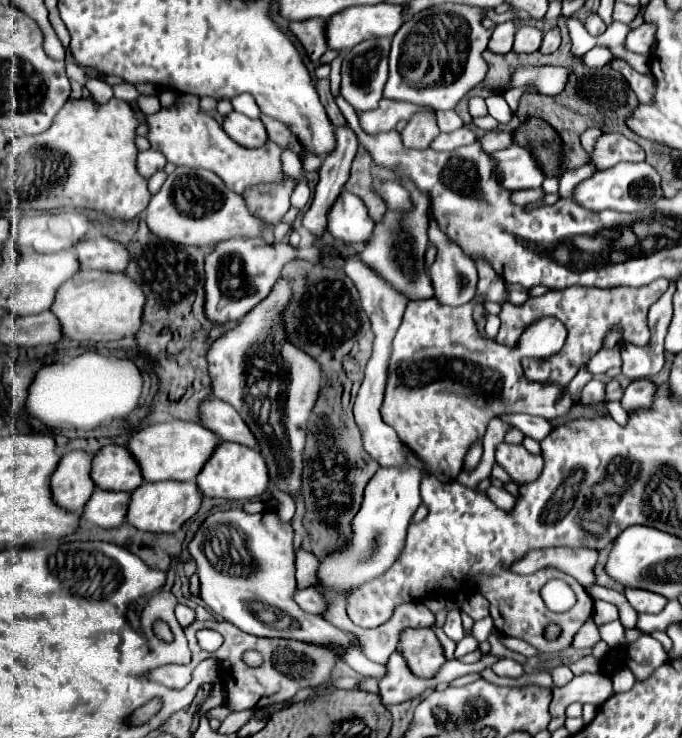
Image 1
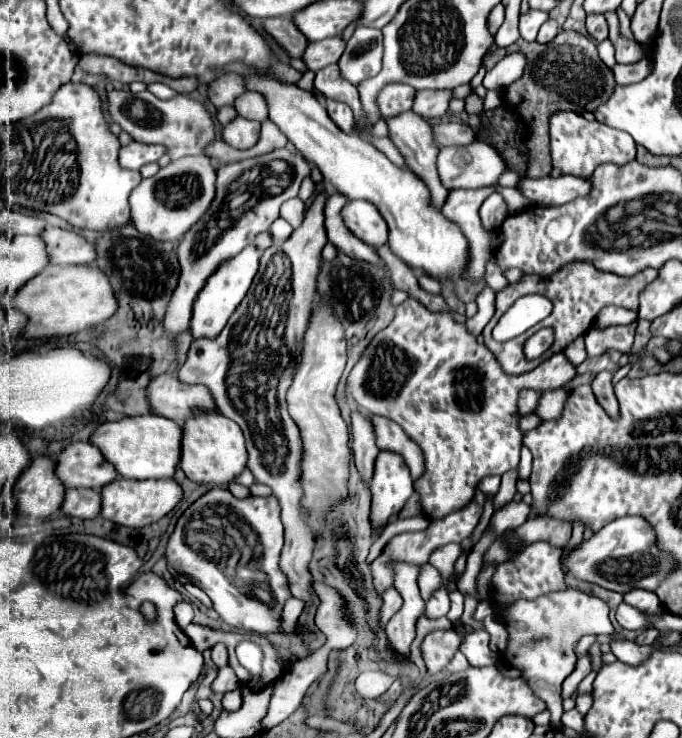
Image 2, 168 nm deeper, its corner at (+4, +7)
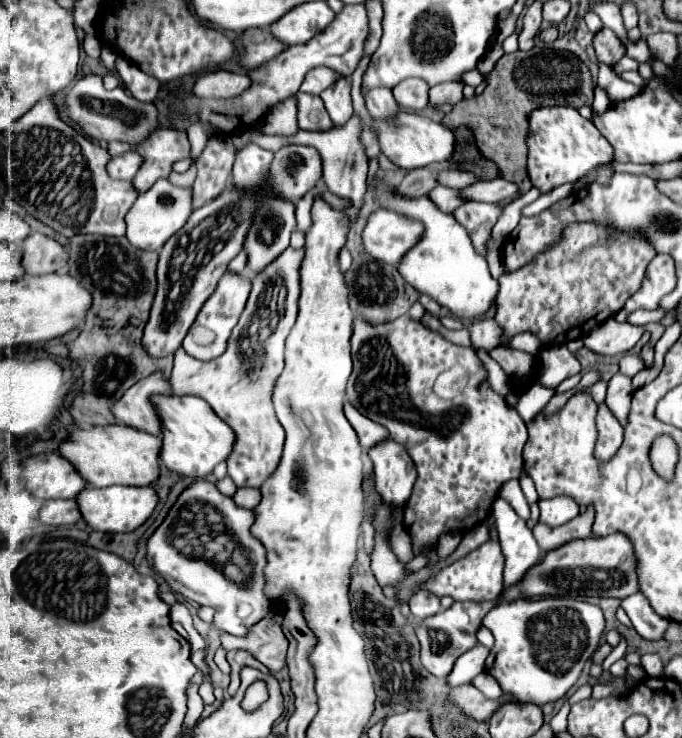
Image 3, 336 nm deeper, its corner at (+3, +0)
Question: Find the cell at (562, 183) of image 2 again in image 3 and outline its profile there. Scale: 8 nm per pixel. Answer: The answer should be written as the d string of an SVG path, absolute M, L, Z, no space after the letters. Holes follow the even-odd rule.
M502 178L478 180L466 188L460 188L462 200L474 200L474 202L498 202L504 198L512 198L516 194L518 194L518 186Z

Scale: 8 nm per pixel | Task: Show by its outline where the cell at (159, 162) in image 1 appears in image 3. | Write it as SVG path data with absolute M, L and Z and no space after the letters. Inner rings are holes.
M130 150L130 152L122 154L122 156L112 158L108 162L106 170L108 170L108 176L114 178L114 180L132 180L134 174L138 172L140 164L142 164L142 158L134 150Z

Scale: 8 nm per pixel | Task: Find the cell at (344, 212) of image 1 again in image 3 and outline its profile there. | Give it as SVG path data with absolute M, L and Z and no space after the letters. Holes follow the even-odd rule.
M390 210L372 212L362 238L364 248L376 260L386 264L398 264L410 248L418 244L424 234L424 226L418 220L402 216Z

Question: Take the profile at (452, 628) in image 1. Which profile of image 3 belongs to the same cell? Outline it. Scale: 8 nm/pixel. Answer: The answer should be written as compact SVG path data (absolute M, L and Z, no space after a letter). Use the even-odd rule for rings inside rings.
M418 592L416 596L410 598L410 610L418 620L434 616L434 612L440 610L440 598L434 596L432 592Z

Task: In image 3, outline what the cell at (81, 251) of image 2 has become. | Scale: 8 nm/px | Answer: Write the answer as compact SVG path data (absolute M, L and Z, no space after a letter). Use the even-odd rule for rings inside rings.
M32 232L20 246L22 268L26 274L50 274L66 266L66 250L50 236Z

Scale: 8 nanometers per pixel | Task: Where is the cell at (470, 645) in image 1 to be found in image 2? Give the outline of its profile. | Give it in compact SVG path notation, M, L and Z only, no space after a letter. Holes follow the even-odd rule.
M471 631L461 641L461 653L467 657L469 665L485 667L495 665L497 655L489 649L489 633L487 631Z

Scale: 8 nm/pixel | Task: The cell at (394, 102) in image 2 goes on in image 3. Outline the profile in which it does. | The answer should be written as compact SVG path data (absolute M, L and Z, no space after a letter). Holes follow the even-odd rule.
M420 78L402 80L398 86L392 88L396 102L404 110L424 110L428 106L428 90L430 86Z

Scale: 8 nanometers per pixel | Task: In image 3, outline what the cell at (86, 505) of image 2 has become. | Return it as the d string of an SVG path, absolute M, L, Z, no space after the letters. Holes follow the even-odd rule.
M46 500L38 512L38 522L48 526L76 524L80 520L80 512L76 508L76 500Z

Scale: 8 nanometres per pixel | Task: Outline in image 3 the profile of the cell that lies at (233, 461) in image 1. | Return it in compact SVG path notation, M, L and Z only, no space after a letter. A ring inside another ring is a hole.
M150 396L152 406L158 412L162 424L162 446L160 446L160 462L182 476L190 478L206 478L212 474L218 462L224 462L230 456L230 448L234 446L234 434L228 424L222 424L210 406L196 396Z

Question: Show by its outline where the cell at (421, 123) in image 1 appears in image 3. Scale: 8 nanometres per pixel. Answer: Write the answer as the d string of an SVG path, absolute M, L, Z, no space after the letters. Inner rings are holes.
M442 82L442 84L436 84L430 88L430 104L442 104L442 102L448 102L448 104L456 104L460 102L464 96L462 96L462 88L464 84L462 82Z

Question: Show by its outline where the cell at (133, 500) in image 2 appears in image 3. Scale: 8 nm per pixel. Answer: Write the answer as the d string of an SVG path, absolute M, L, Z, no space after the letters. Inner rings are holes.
M108 486L108 488L84 488L76 496L78 510L82 512L82 520L100 532L130 532L144 524L144 520L154 512L158 504L158 496L154 488L130 488L130 486Z

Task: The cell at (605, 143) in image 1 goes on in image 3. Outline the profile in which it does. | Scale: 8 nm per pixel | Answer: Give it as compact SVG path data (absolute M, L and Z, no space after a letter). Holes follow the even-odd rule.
M544 106L538 110L532 110L528 116L528 160L526 160L526 172L528 178L532 182L534 188L540 190L540 194L550 192L566 182L576 182L580 180L586 172L590 172L594 166L604 164L604 162L612 162L612 152L610 152L610 144L608 140L598 132L598 128L592 124L592 120L582 118L580 112L576 108L570 106Z

